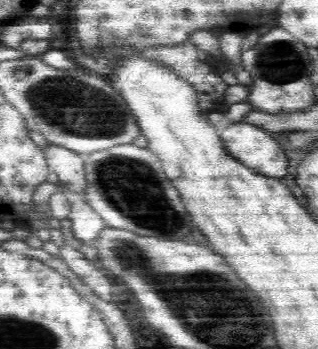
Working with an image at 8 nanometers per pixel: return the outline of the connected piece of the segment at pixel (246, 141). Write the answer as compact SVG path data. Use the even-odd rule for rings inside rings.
M245 121L225 122L218 133L225 150L237 162L249 166L257 174L277 179L286 176L290 156L276 140L276 135Z

